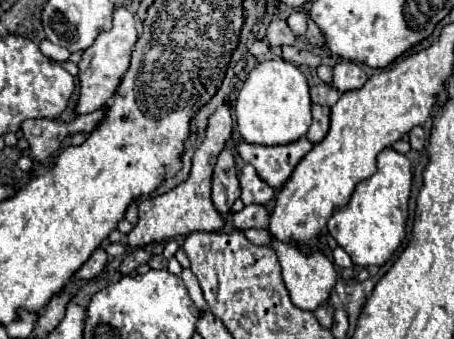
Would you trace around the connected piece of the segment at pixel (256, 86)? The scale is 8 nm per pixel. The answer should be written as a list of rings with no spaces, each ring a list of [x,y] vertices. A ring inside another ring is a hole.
[[[275,57],[257,63],[247,75],[235,101],[237,131],[247,143],[285,145],[301,139],[311,125],[311,97],[307,77],[289,61]]]

